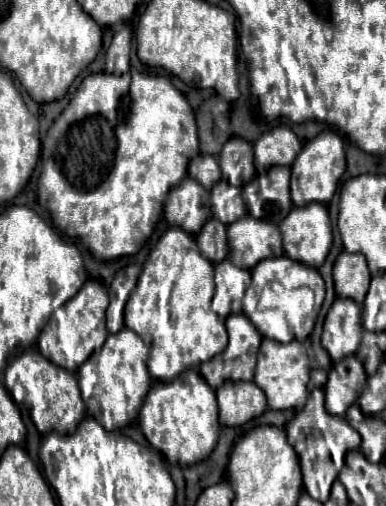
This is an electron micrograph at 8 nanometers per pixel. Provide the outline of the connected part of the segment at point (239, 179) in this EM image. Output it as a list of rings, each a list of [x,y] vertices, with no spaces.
[[[232,137],[230,141],[226,141],[218,157],[222,179],[230,181],[230,185],[234,187],[242,187],[252,179],[248,176],[254,167],[252,161],[252,145],[242,137]]]

